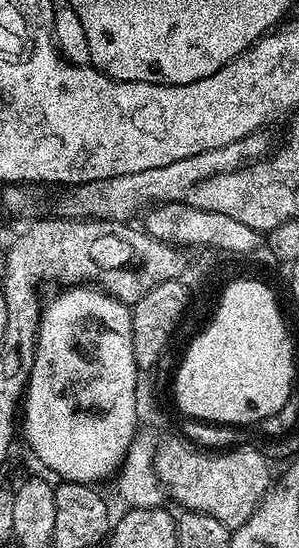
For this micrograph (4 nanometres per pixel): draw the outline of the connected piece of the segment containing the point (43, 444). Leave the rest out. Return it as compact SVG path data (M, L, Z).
M69 286L41 309L35 362L23 397L25 440L37 460L62 481L96 485L120 469L134 436L139 431L135 392L139 369L131 346L130 305L108 296L96 286Z

